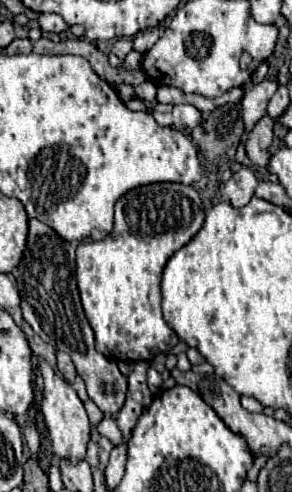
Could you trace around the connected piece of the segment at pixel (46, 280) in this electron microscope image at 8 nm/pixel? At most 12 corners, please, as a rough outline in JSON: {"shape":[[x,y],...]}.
{"shape":[[30,218],[22,316],[110,416],[128,378],[94,348],[74,246]]}

